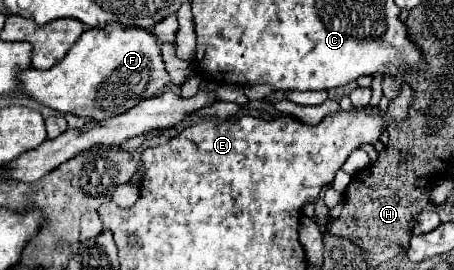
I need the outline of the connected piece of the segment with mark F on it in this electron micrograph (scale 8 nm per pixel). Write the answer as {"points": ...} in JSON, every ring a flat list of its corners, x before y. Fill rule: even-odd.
{"points":[[107,24,105,28,89,28,79,40,71,46,67,56,49,70,29,68,21,72,21,92,33,96,37,102,59,110,73,112,77,116,87,116,91,120,107,120,111,116,123,114,129,108,137,106,145,98,153,98,171,84,171,76,163,64,163,56,157,44,157,38,151,30,145,28,121,28,121,24]]}

